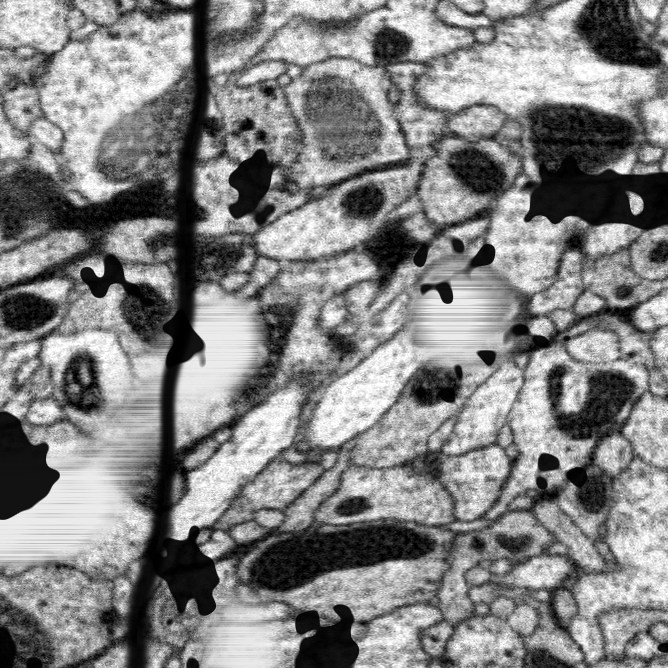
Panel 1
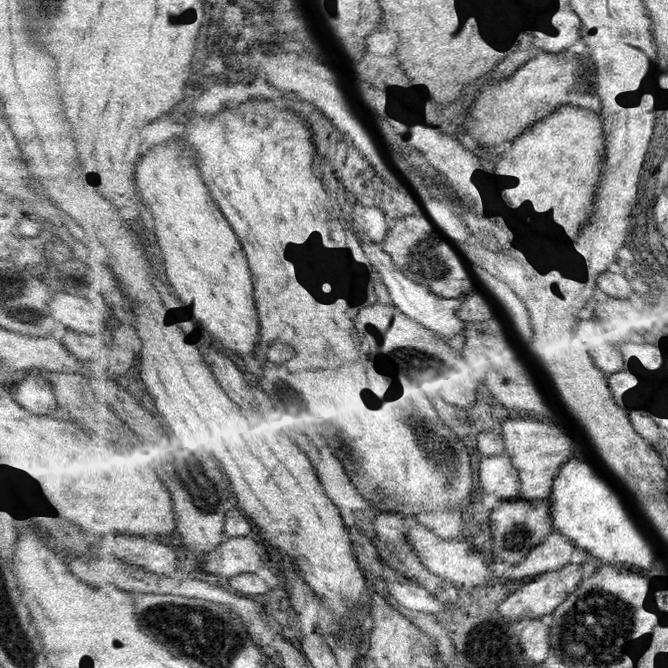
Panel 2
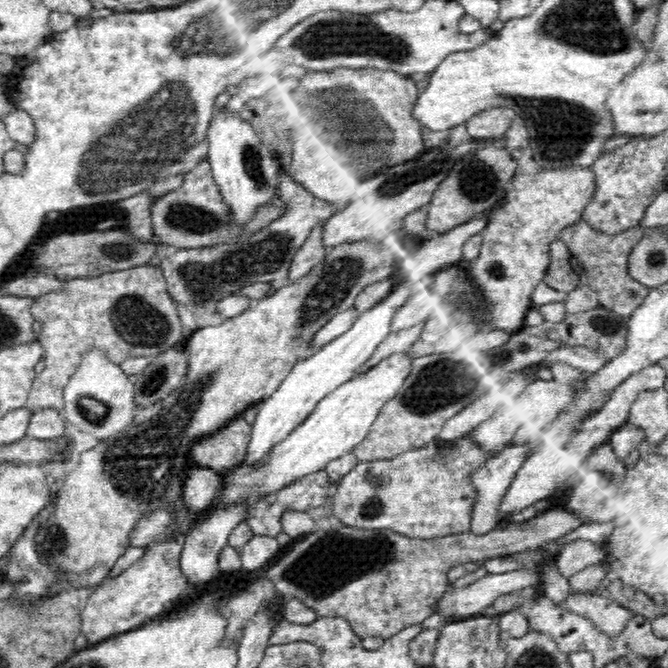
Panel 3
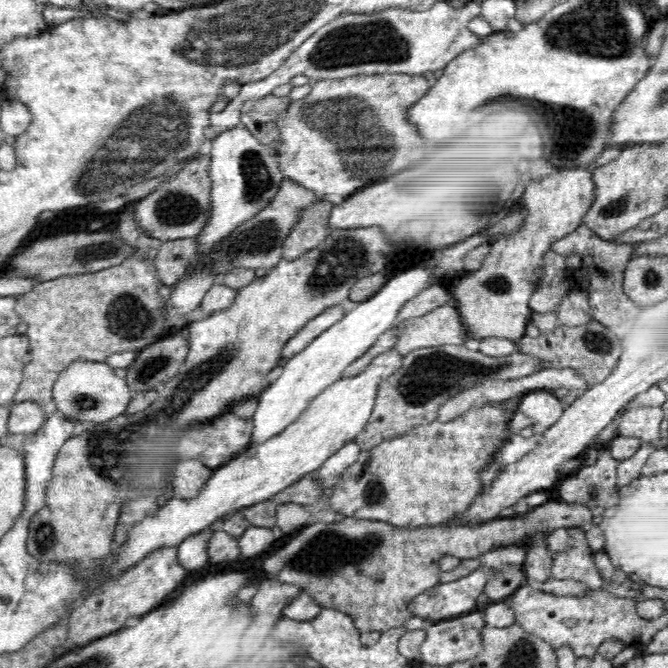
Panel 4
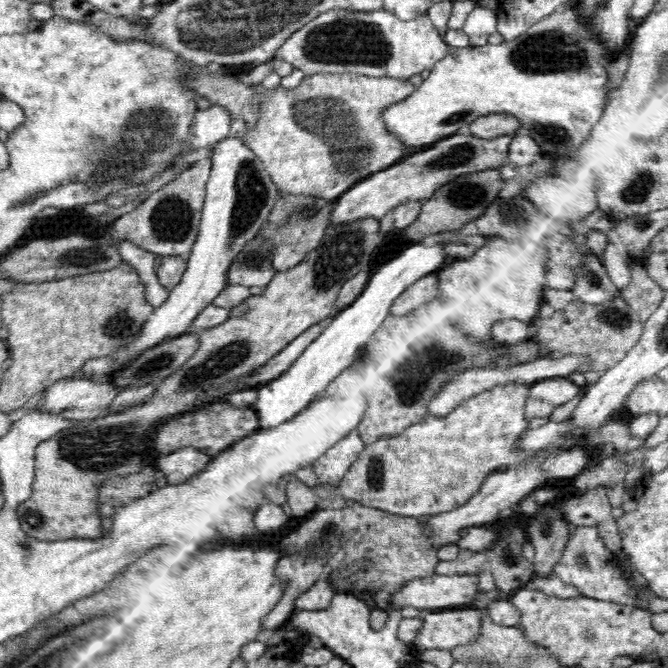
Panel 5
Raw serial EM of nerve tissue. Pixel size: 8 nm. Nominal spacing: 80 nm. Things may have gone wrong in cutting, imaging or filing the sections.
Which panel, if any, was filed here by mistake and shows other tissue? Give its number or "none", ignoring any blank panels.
2

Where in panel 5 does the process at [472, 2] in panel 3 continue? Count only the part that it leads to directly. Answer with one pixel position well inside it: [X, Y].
[481, 23]

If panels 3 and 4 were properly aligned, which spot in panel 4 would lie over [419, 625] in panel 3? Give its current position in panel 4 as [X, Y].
[412, 623]

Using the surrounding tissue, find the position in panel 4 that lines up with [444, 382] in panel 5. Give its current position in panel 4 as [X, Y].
[447, 386]

